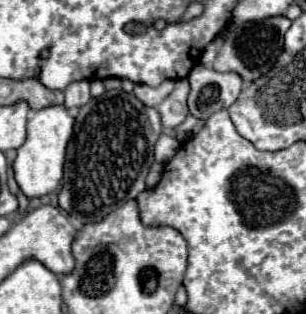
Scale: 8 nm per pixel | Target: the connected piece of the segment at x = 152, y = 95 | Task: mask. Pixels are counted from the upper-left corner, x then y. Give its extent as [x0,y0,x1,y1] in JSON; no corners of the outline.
[133,81,173,107]

